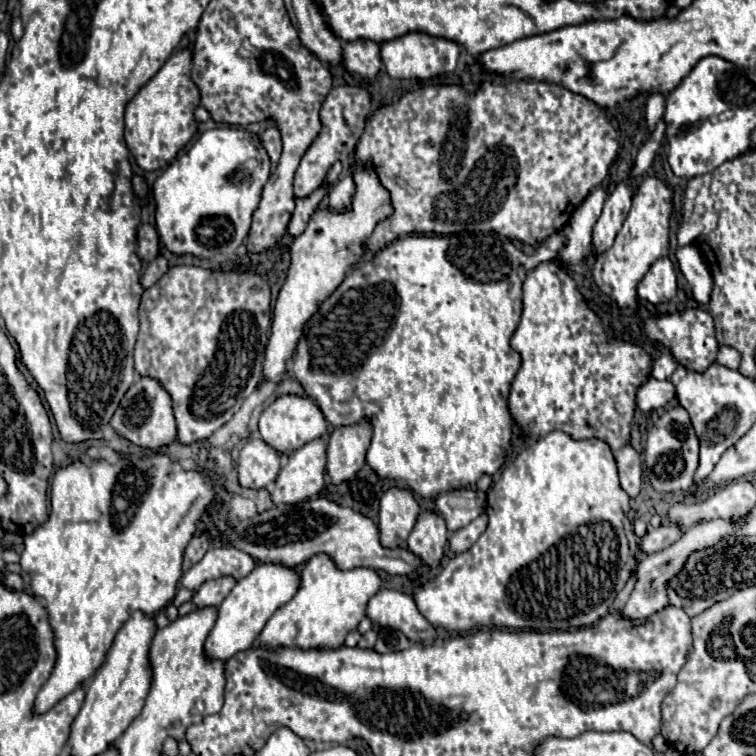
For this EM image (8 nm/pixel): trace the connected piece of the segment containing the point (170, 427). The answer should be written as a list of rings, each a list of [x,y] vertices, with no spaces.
[[[152,376],[136,378],[136,382],[124,394],[124,398],[110,422],[118,434],[122,434],[130,442],[134,442],[142,448],[150,448],[150,450],[158,450],[176,438],[176,420],[174,420],[174,410],[172,410],[172,398],[162,388],[162,384]]]

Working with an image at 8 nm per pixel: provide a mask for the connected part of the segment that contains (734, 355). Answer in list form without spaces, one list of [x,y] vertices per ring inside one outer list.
[[[720,346],[718,350],[718,356],[716,356],[716,362],[726,366],[726,368],[732,368],[736,370],[740,366],[740,352],[736,352],[734,348],[730,346]]]

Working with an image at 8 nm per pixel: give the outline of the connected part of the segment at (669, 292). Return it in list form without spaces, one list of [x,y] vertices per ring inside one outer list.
[[[670,258],[656,260],[638,284],[638,296],[650,304],[672,300],[677,293],[677,276]]]

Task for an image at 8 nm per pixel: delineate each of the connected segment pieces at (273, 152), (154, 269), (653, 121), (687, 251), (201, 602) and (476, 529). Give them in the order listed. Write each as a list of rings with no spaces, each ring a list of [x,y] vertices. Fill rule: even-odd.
[[[274,124],[264,130],[262,144],[264,144],[264,148],[266,148],[272,164],[276,166],[278,164],[278,158],[280,158],[280,152],[282,152],[282,140],[280,140],[280,132],[278,132],[278,128]]]
[[[158,256],[154,262],[150,262],[150,264],[146,266],[144,276],[142,276],[142,286],[144,286],[144,288],[150,288],[152,284],[156,284],[156,280],[158,280],[166,270],[168,270],[166,258]]]
[[[652,94],[648,98],[648,106],[646,106],[646,128],[648,128],[648,134],[654,132],[654,126],[658,124],[658,120],[662,116],[664,116],[664,96]]]
[[[682,246],[682,248],[676,248],[676,258],[684,278],[692,286],[694,298],[700,304],[708,304],[708,296],[712,292],[712,276],[708,272],[708,266],[700,250],[696,246]]]
[[[220,576],[214,580],[206,580],[200,590],[194,594],[192,602],[194,606],[220,606],[224,596],[228,596],[228,592],[232,590],[232,586],[236,584],[236,580],[232,576]]]
[[[480,514],[476,520],[472,520],[468,526],[456,530],[452,536],[450,536],[450,550],[460,554],[460,552],[466,552],[472,544],[476,544],[476,540],[480,538],[480,534],[486,530],[488,526],[488,516],[486,514]]]

